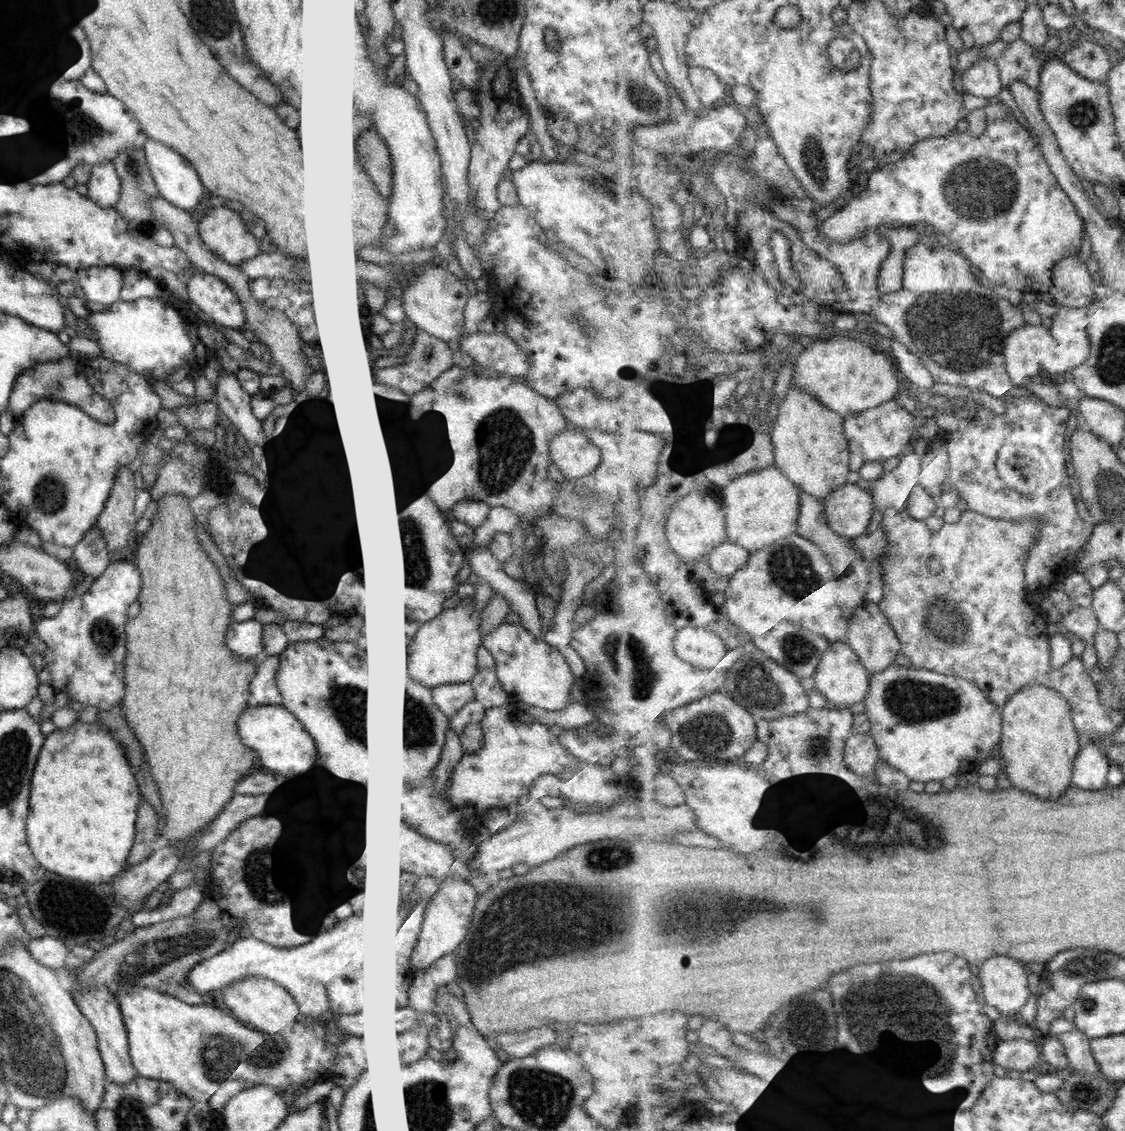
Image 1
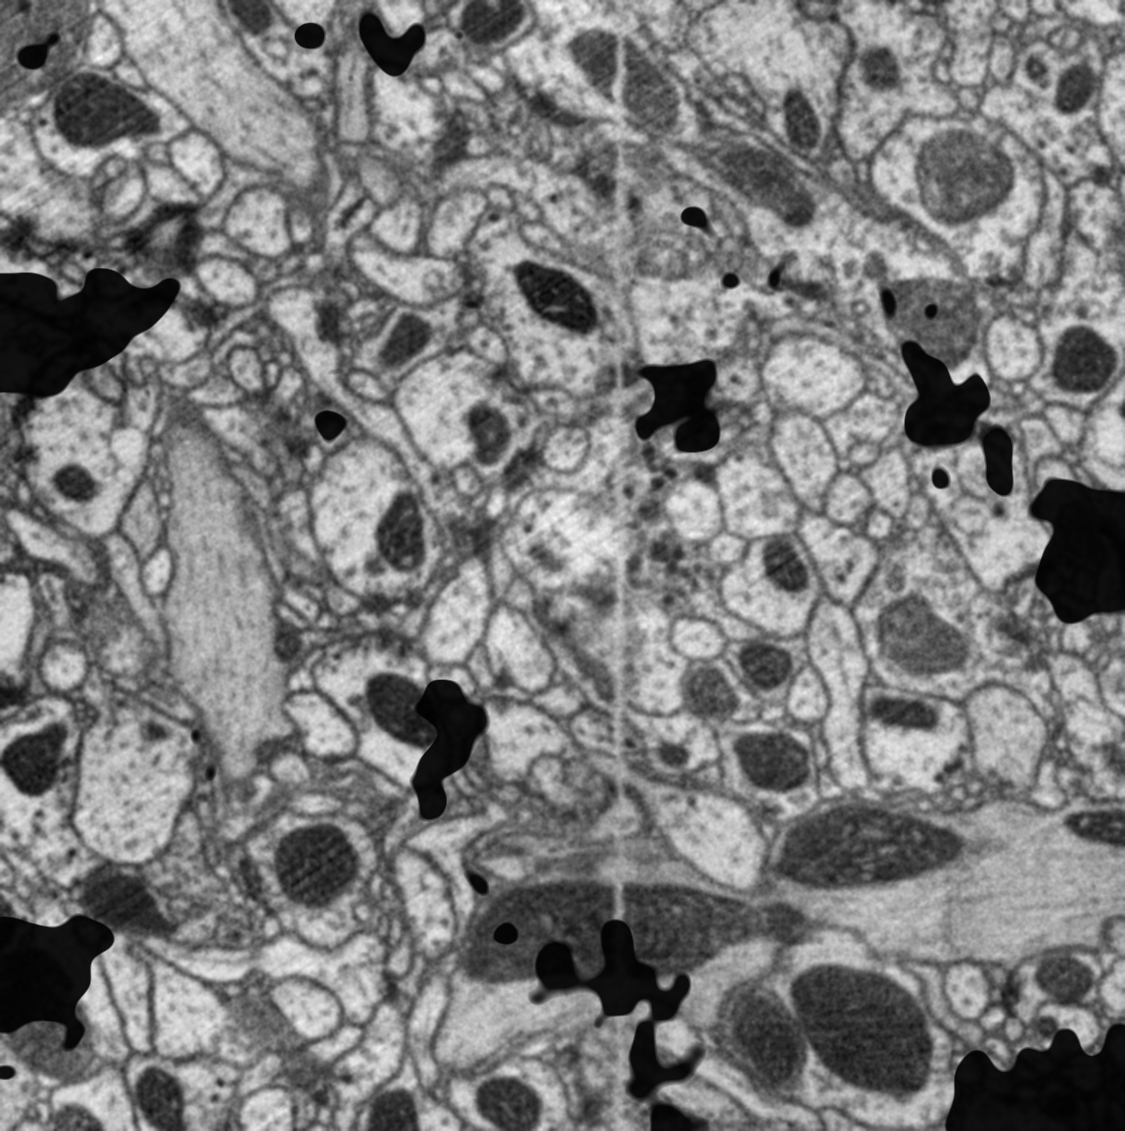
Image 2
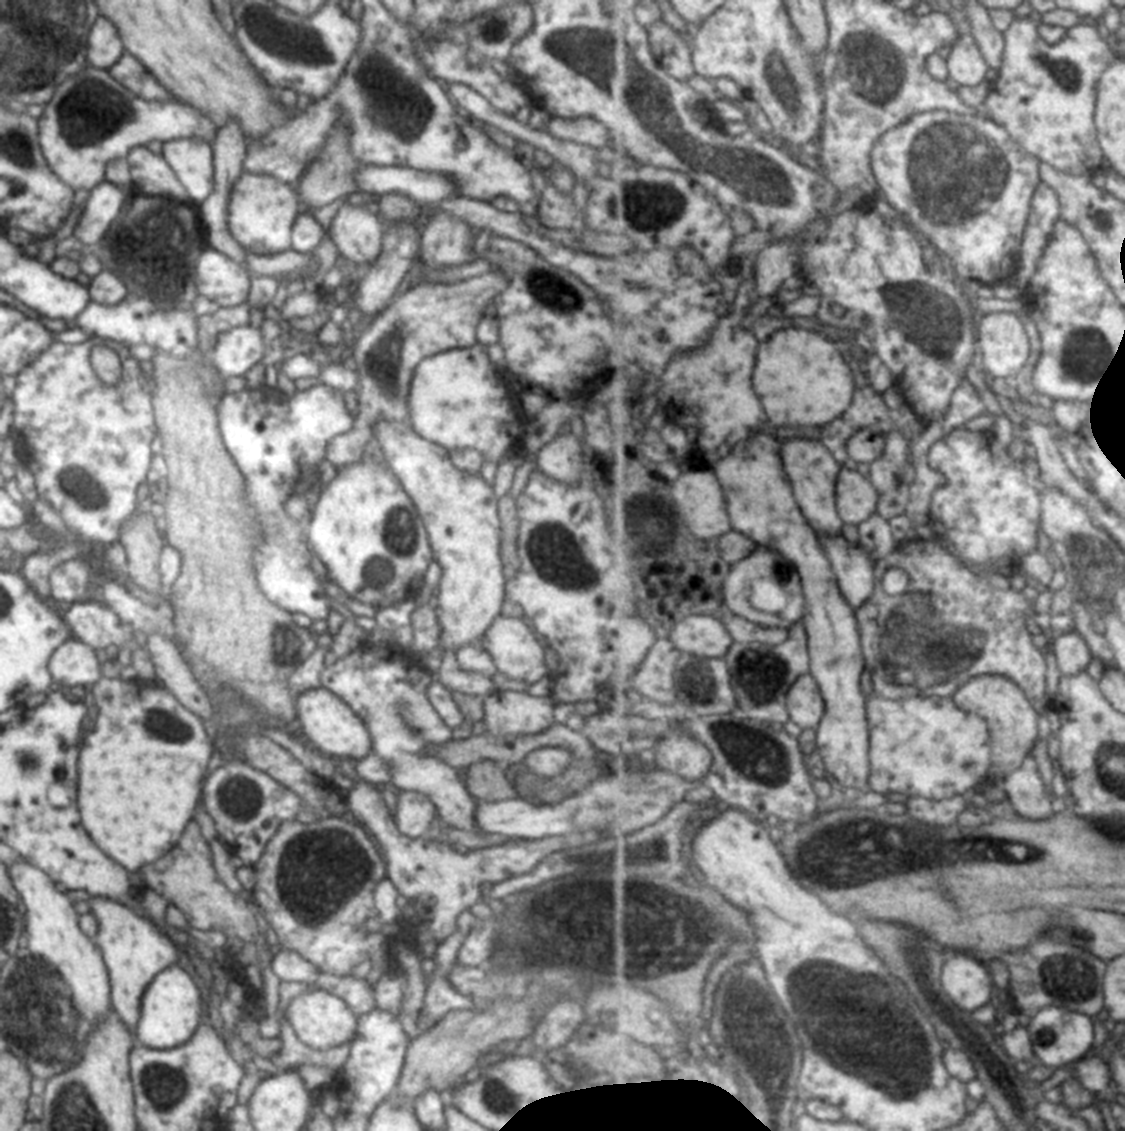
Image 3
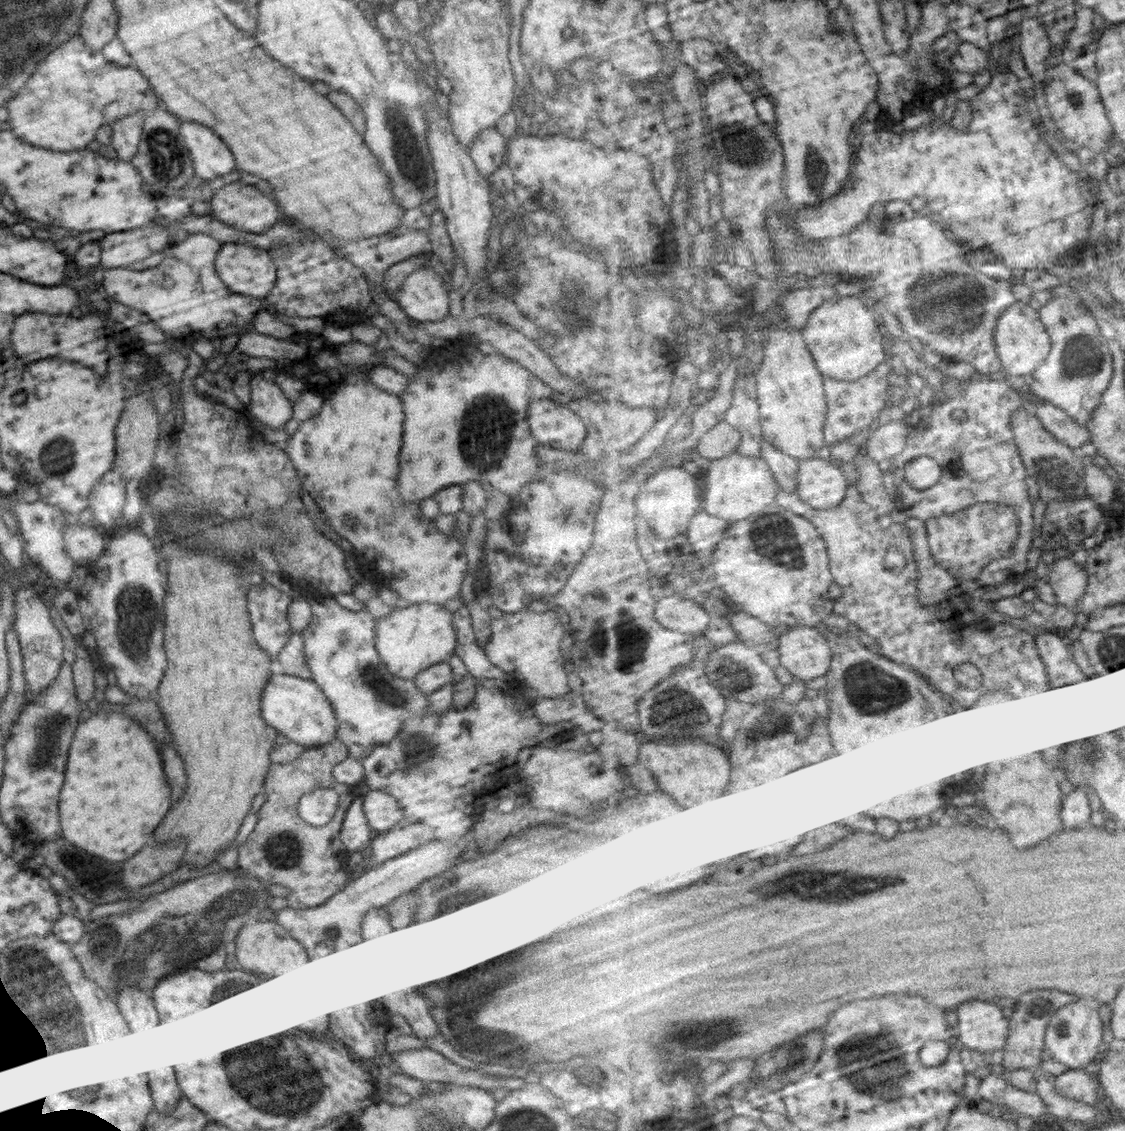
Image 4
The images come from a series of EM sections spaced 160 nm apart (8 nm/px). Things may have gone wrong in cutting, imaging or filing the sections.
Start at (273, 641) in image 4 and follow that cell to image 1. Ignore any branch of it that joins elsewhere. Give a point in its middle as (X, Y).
(244, 639)

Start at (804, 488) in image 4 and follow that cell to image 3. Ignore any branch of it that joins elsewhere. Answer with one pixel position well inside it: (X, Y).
(858, 501)

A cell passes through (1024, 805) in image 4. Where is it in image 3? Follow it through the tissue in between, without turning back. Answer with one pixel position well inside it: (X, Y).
(1014, 722)

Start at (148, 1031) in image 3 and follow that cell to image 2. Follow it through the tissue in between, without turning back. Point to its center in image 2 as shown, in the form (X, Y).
(187, 1019)

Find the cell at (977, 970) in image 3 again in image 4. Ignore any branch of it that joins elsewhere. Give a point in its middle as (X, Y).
(981, 1026)

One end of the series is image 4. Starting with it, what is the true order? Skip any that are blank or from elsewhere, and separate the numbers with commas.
4, 1, 2, 3

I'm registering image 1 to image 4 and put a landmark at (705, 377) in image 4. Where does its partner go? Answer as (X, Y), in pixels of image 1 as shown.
(720, 402)

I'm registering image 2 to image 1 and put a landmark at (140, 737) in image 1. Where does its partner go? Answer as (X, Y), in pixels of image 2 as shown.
(183, 724)

